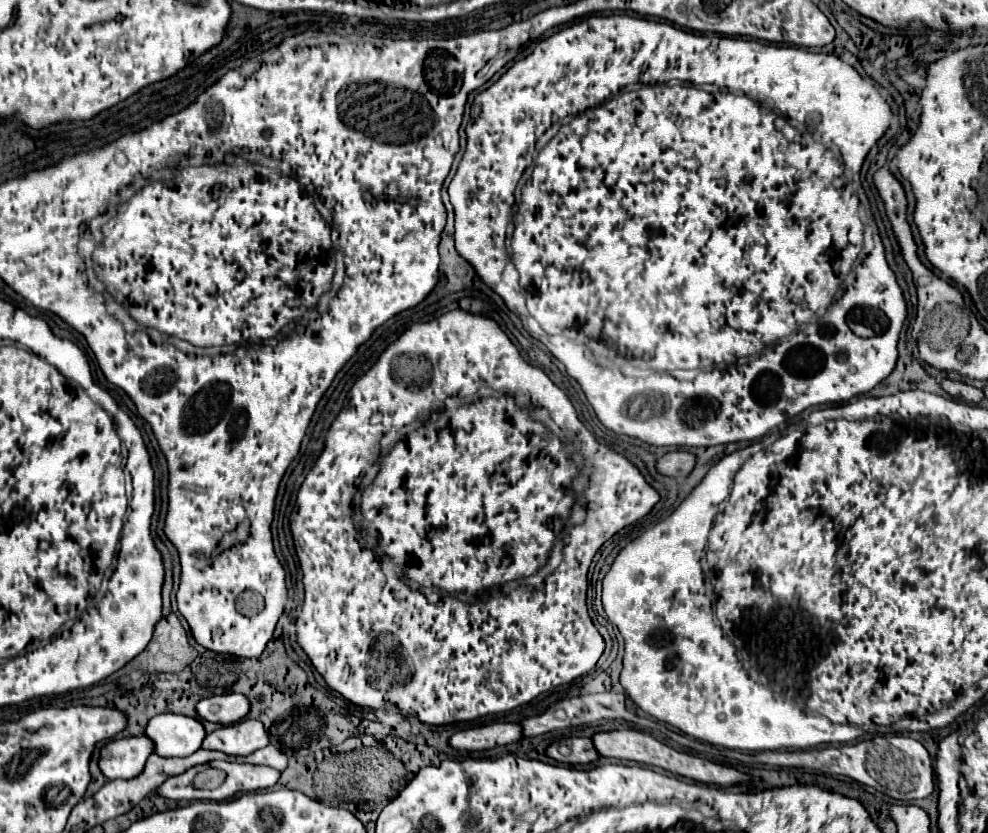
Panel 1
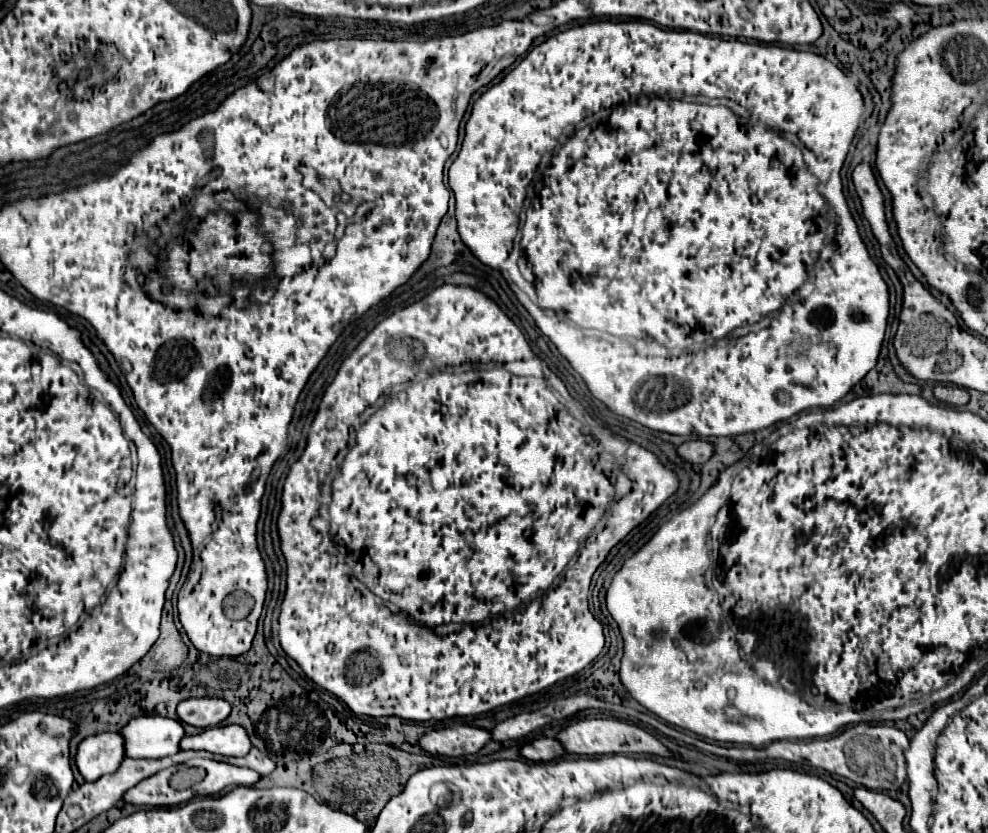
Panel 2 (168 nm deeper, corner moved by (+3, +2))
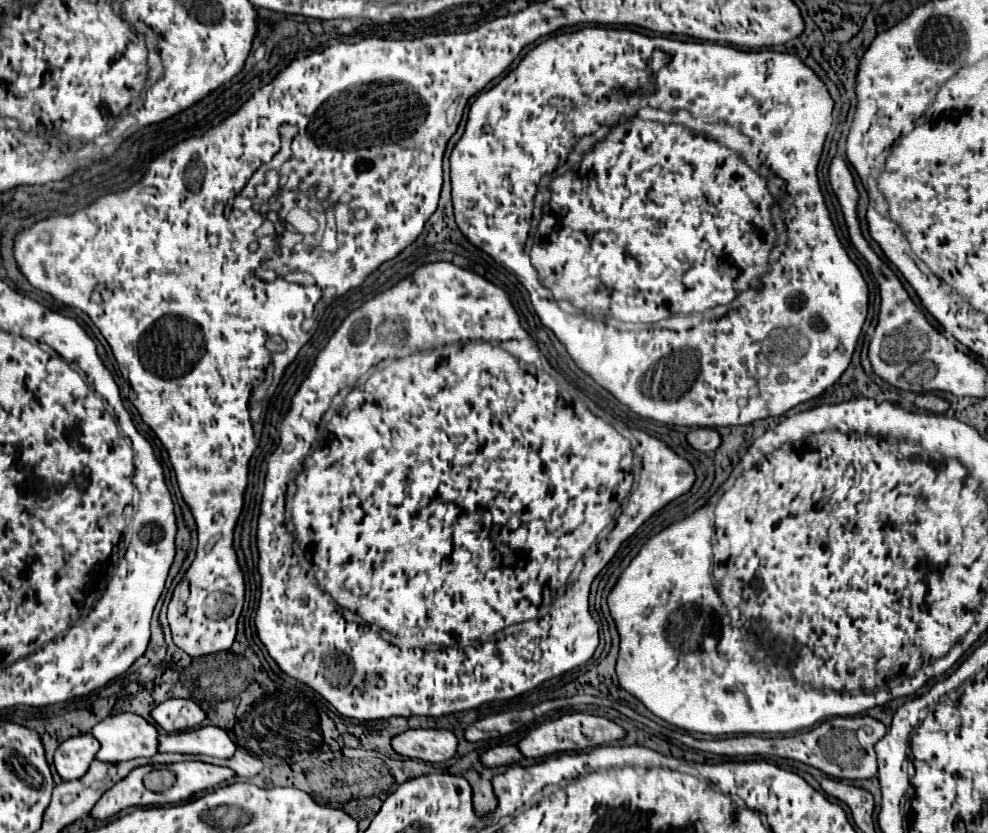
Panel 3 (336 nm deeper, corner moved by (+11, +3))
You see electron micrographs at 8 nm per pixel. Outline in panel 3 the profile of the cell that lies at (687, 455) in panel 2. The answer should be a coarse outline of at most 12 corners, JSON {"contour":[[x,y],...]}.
{"contour":[[695,429],[687,441],[699,451],[713,453],[721,445],[715,429]]}

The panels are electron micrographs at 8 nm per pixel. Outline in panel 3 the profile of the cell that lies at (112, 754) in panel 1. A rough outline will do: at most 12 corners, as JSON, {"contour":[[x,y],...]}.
{"contour":[[95,737],[63,741],[53,757],[61,779],[79,779],[95,759]]}

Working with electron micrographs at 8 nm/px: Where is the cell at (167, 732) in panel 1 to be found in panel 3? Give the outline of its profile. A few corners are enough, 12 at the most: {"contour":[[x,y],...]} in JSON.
{"contour":[[133,713],[91,729],[105,763],[153,757],[155,725]]}

